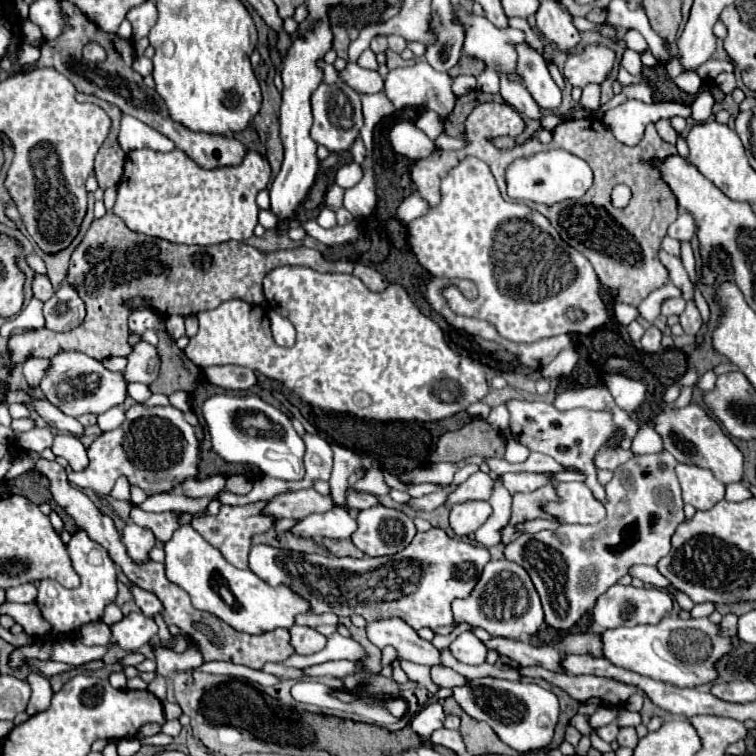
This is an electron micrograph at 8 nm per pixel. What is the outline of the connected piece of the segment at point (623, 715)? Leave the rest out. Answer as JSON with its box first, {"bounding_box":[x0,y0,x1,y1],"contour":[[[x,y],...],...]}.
{"bounding_box":[618,709,640,727],"contour":[[[622,709],[620,711],[620,717],[618,717],[618,725],[620,727],[628,727],[628,725],[638,725],[640,723],[640,713],[636,711],[628,711],[628,709]]]}

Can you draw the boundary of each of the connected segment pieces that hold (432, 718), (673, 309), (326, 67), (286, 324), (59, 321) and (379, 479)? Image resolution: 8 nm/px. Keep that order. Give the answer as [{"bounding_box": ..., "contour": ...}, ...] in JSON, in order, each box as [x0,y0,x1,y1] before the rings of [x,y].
[{"bounding_box":[411,703,446,739],"contour":[[[432,703],[413,718],[411,727],[422,739],[428,739],[432,735],[432,731],[442,727],[444,717],[446,715],[442,711],[442,705],[440,703]]]},{"bounding_box":[662,297,686,315],"contour":[[[678,297],[678,299],[668,299],[664,305],[662,305],[662,315],[680,315],[682,311],[684,311],[684,307],[686,307],[686,301],[682,299],[682,297]]]},{"bounding_box":[318,59,338,85],"contour":[[[324,59],[318,61],[318,65],[320,65],[320,68],[323,71],[323,81],[325,83],[328,83],[328,85],[332,85],[338,81],[338,71],[334,68],[333,65],[327,64]]]},{"bounding_box":[268,309,296,347],"contour":[[[268,309],[268,317],[270,317],[270,329],[272,329],[272,337],[280,347],[292,347],[294,339],[296,339],[296,329],[294,325],[282,317],[280,313]]]},{"bounding_box":[44,283,86,331],"contour":[[[64,283],[50,301],[44,303],[44,319],[46,319],[46,329],[52,331],[64,331],[68,329],[74,321],[78,321],[80,313],[80,323],[86,317],[86,307],[84,301],[80,299],[80,295],[68,285]]]},{"bounding_box":[354,469,390,498],"contour":[[[368,469],[368,471],[364,473],[364,477],[354,483],[354,489],[356,489],[356,491],[368,491],[368,493],[372,493],[372,495],[375,495],[377,498],[389,495],[390,492],[390,487],[388,483],[384,481],[382,471],[378,471],[378,469]]]}]

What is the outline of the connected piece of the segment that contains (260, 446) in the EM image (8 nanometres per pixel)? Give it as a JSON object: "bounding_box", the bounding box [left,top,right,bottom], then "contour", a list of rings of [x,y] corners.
{"bounding_box":[202,395,306,481],"contour":[[[214,395],[204,407],[202,415],[212,437],[214,451],[228,463],[254,463],[268,477],[296,481],[304,477],[302,457],[306,453],[304,441],[292,427],[292,421],[270,403],[256,395]]]}

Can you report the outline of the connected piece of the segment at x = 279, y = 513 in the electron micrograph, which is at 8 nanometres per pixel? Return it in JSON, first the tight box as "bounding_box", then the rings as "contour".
{"bounding_box":[266,489,336,519],"contour":[[[302,489],[292,493],[276,495],[268,501],[266,513],[274,517],[290,517],[290,519],[304,519],[312,513],[326,513],[336,507],[332,495],[320,495],[314,489]]]}

